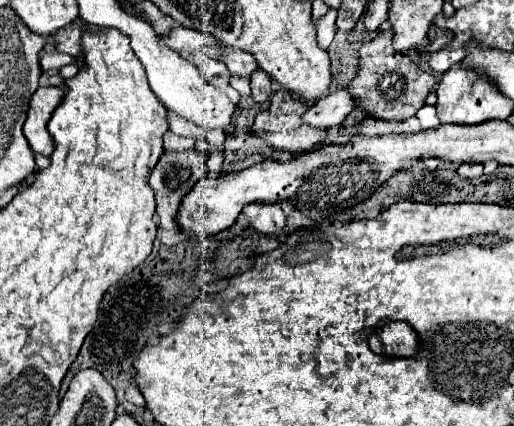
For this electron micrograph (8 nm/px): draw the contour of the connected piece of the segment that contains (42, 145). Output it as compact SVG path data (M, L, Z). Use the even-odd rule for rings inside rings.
M51 85L39 87L33 93L31 105L27 111L27 121L23 125L23 133L35 153L41 153L47 157L53 153L53 137L47 131L47 123L49 123L53 111L63 101L63 97L65 97L63 89L51 87Z

